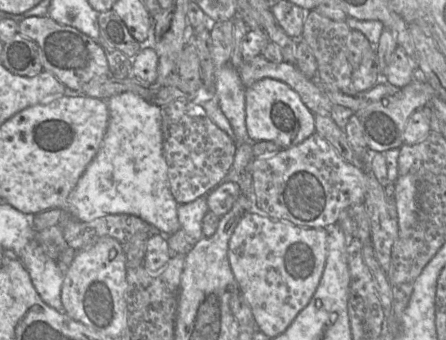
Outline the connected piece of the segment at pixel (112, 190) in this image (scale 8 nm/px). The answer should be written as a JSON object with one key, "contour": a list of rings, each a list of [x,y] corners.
{"contour":[[[124,92],[119,95],[115,95],[109,98],[106,102],[109,109],[109,123],[108,123],[108,127],[107,127],[103,142],[101,144],[101,147],[97,152],[96,156],[94,157],[94,159],[86,168],[83,175],[80,177],[73,191],[70,193],[65,208],[57,208],[57,209],[66,209],[77,219],[84,222],[89,222],[94,219],[104,217],[106,215],[112,215],[112,214],[134,215],[141,218],[148,224],[150,224],[153,227],[153,229],[157,229],[161,234],[163,234],[167,238],[167,236],[179,230],[180,222],[179,222],[178,213],[177,213],[179,204],[173,197],[170,190],[170,183],[168,179],[168,168],[167,168],[167,164],[166,164],[164,152],[163,152],[163,135],[162,135],[162,129],[161,129],[162,107],[159,107],[157,105],[151,104],[145,101],[142,97],[140,97],[139,95],[133,92]]]}

